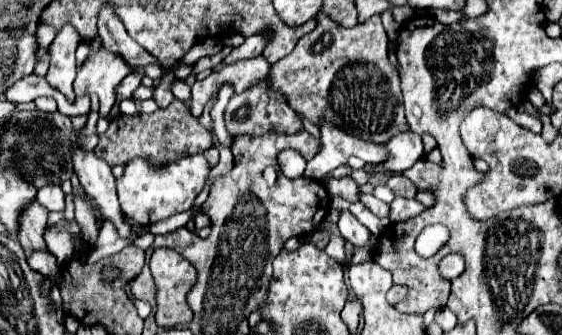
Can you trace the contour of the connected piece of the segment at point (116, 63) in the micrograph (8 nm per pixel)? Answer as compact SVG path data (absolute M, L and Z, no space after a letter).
M100 50L88 56L88 60L78 68L78 76L74 80L76 96L96 94L100 100L100 116L108 116L110 108L116 102L114 88L120 84L124 76L128 76L132 66L128 66L120 56Z

